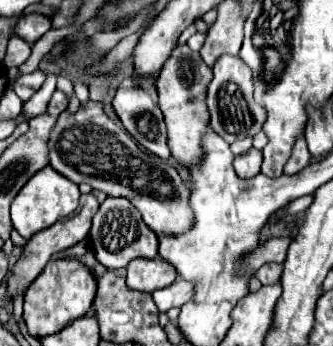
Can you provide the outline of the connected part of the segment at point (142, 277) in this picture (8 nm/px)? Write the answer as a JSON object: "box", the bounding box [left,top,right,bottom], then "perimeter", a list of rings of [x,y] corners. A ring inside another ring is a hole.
{"box":[127,260,177,292],"perimeter":[[[135,260],[127,266],[127,286],[143,292],[155,292],[175,282],[177,272],[165,260]]]}

